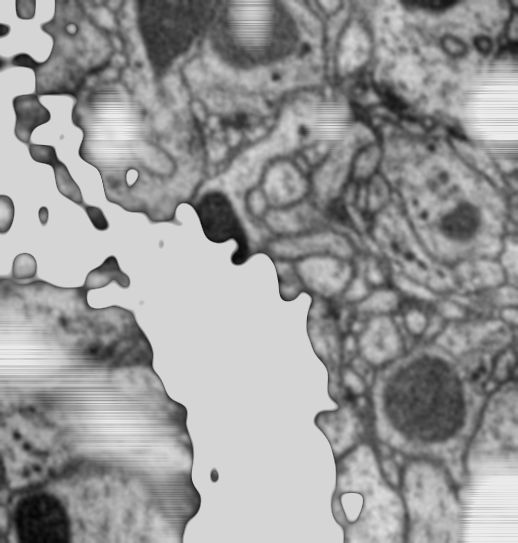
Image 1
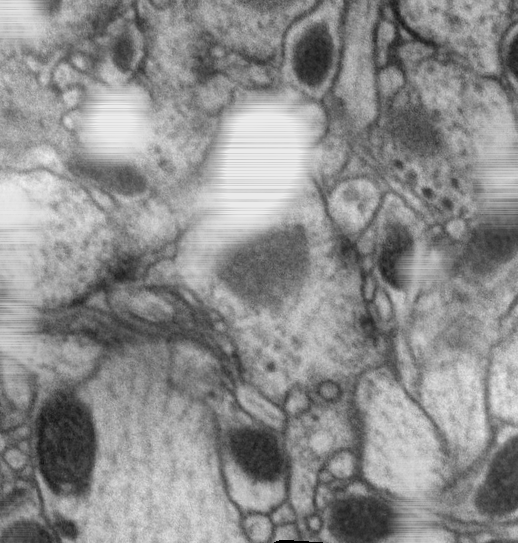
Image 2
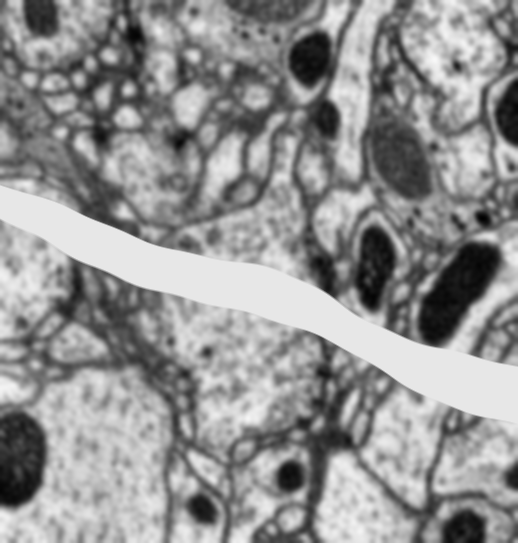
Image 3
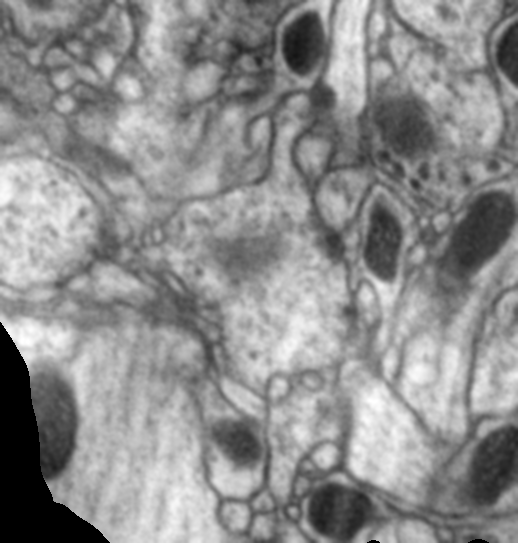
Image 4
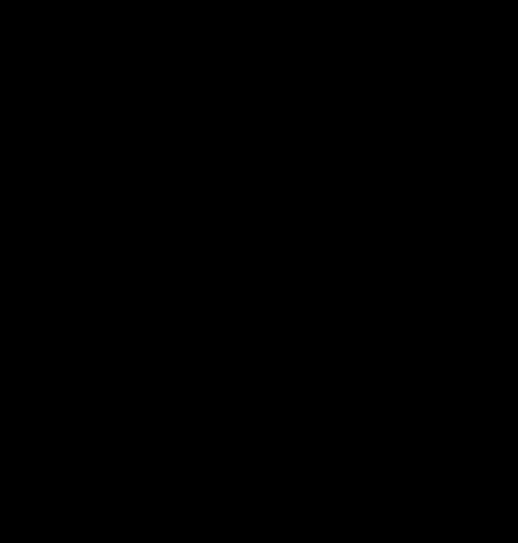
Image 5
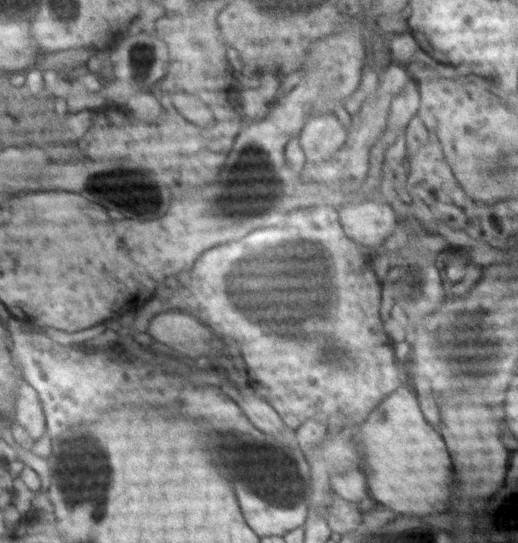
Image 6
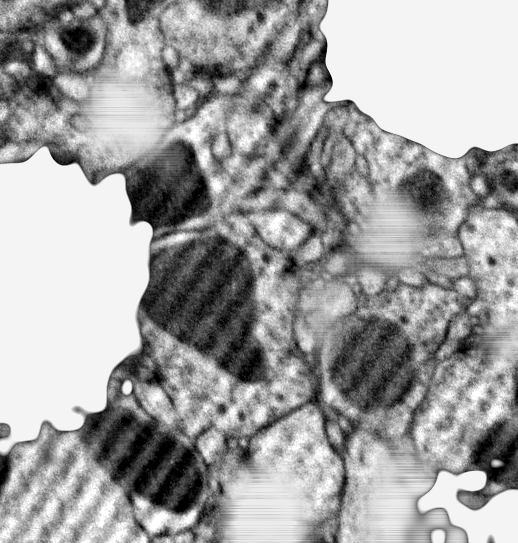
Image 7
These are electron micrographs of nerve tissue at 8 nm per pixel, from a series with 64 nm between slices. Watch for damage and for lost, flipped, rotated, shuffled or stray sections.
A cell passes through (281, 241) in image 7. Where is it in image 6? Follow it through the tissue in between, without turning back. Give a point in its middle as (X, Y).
(370, 224)

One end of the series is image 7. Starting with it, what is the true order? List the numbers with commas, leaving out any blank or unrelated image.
7, 1, 6, 2, 4, 3

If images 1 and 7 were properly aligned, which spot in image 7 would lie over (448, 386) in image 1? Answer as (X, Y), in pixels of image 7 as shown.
(397, 352)

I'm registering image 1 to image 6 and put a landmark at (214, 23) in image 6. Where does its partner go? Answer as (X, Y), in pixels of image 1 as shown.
(177, 74)

